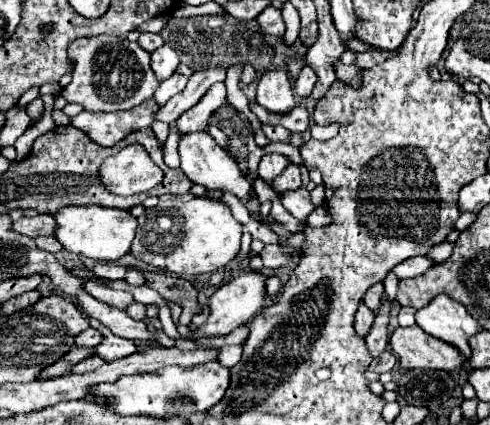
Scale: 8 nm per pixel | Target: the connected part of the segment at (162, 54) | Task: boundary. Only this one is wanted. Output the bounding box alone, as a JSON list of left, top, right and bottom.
[150,44,180,81]

